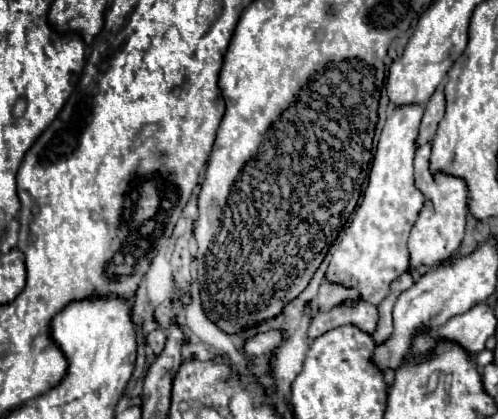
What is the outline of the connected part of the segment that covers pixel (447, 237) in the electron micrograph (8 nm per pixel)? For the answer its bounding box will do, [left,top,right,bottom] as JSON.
[408,144,468,266]

